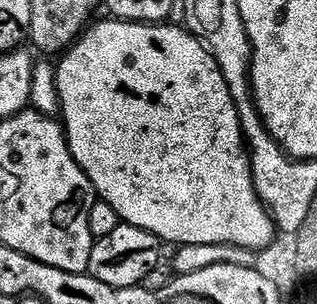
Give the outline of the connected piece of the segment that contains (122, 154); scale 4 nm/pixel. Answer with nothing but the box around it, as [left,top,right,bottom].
[54,17,277,253]

